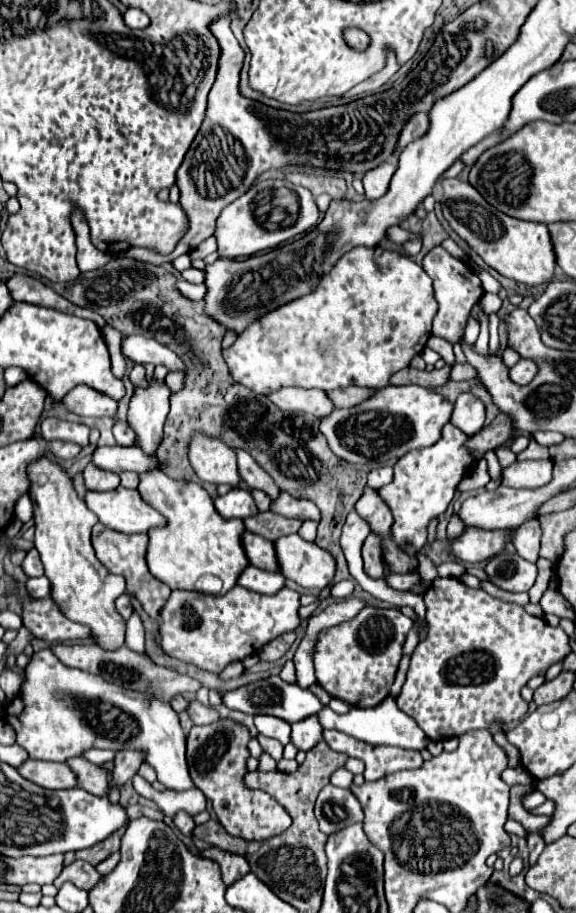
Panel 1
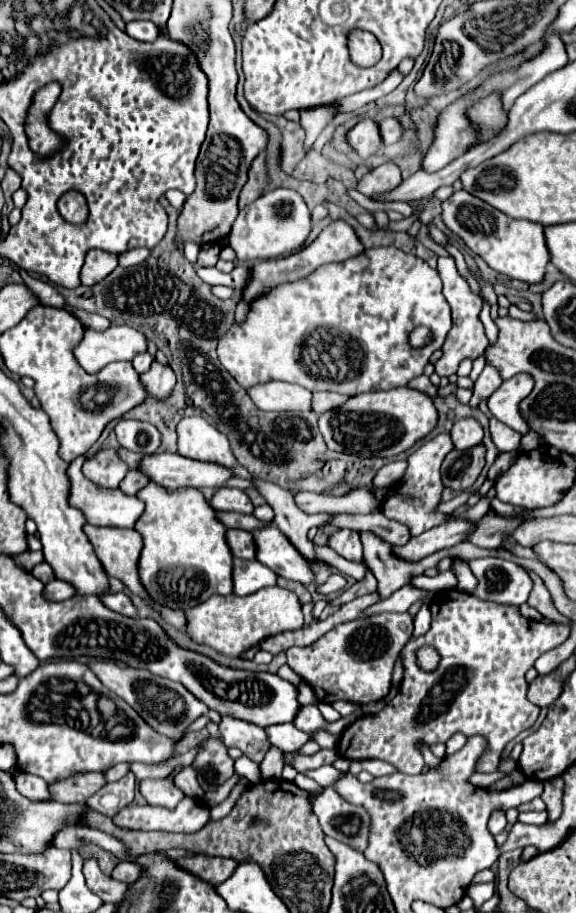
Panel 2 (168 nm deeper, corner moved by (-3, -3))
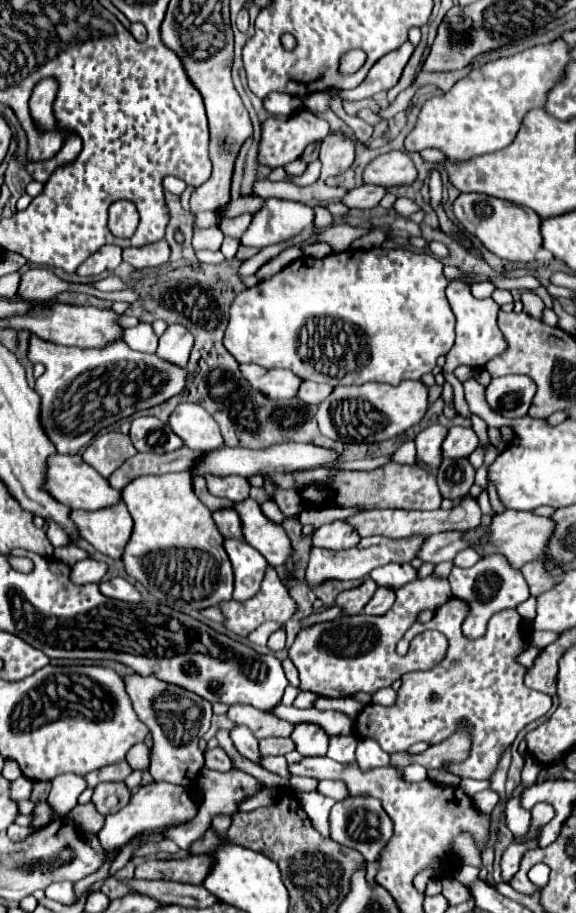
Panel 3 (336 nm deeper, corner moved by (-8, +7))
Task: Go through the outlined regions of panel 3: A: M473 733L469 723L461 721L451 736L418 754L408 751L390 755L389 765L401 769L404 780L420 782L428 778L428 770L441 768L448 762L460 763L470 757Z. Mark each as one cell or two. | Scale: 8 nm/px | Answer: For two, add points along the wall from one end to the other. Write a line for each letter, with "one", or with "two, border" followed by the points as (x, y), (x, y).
A: two, border (400, 768), (411, 763), (419, 763), (426, 771)

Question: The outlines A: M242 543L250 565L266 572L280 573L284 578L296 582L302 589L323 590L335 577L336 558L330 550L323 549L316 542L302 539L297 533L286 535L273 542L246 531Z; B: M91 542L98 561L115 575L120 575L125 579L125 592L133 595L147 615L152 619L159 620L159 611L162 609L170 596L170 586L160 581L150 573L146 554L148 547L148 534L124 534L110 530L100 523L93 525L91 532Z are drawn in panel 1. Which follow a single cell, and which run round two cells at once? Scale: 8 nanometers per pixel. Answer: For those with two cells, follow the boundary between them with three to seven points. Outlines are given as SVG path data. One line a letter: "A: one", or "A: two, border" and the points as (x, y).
A: two, border (274, 542), (274, 551), (280, 572)
B: one

